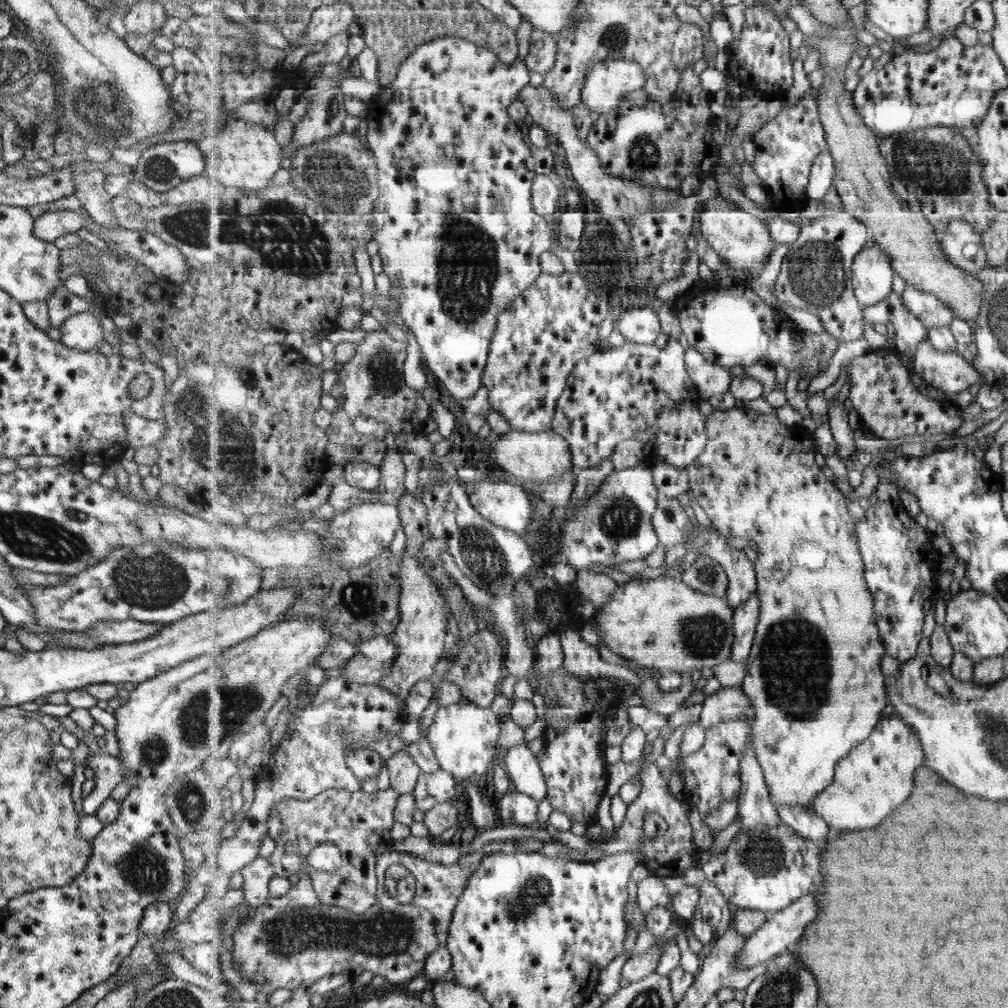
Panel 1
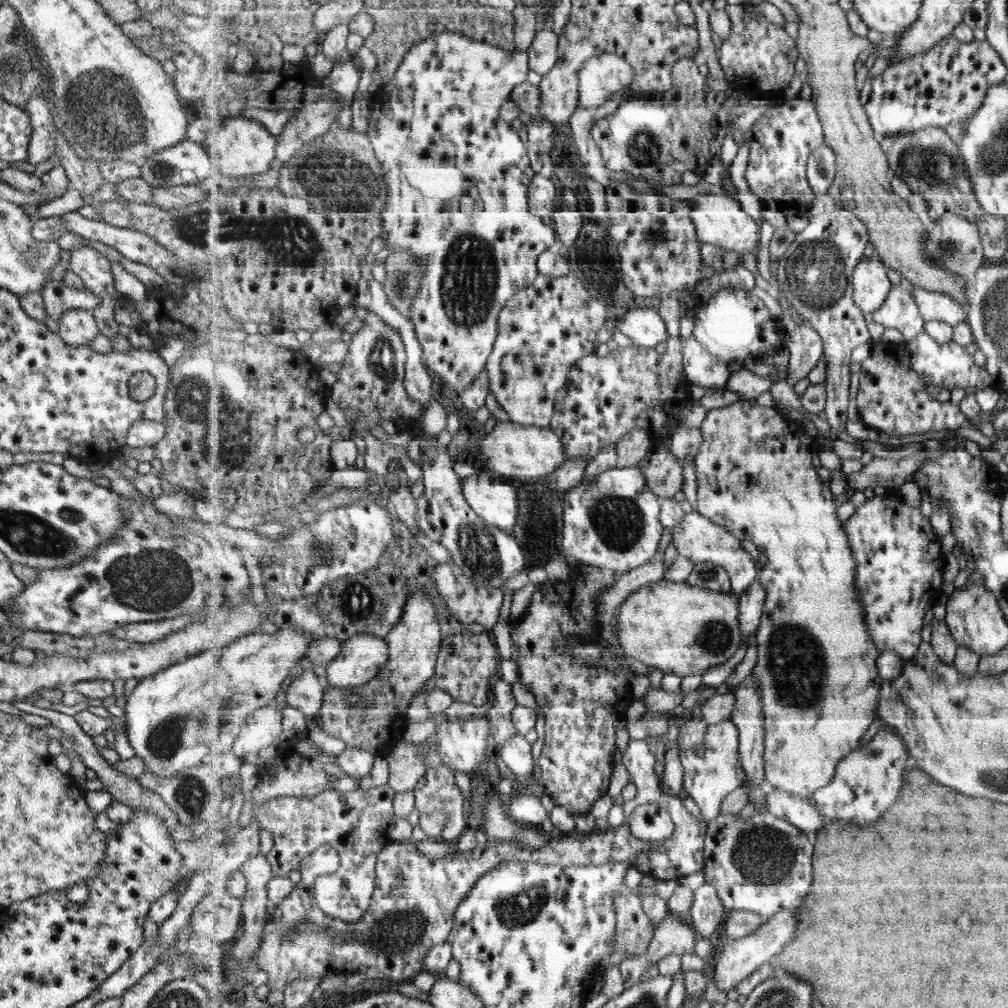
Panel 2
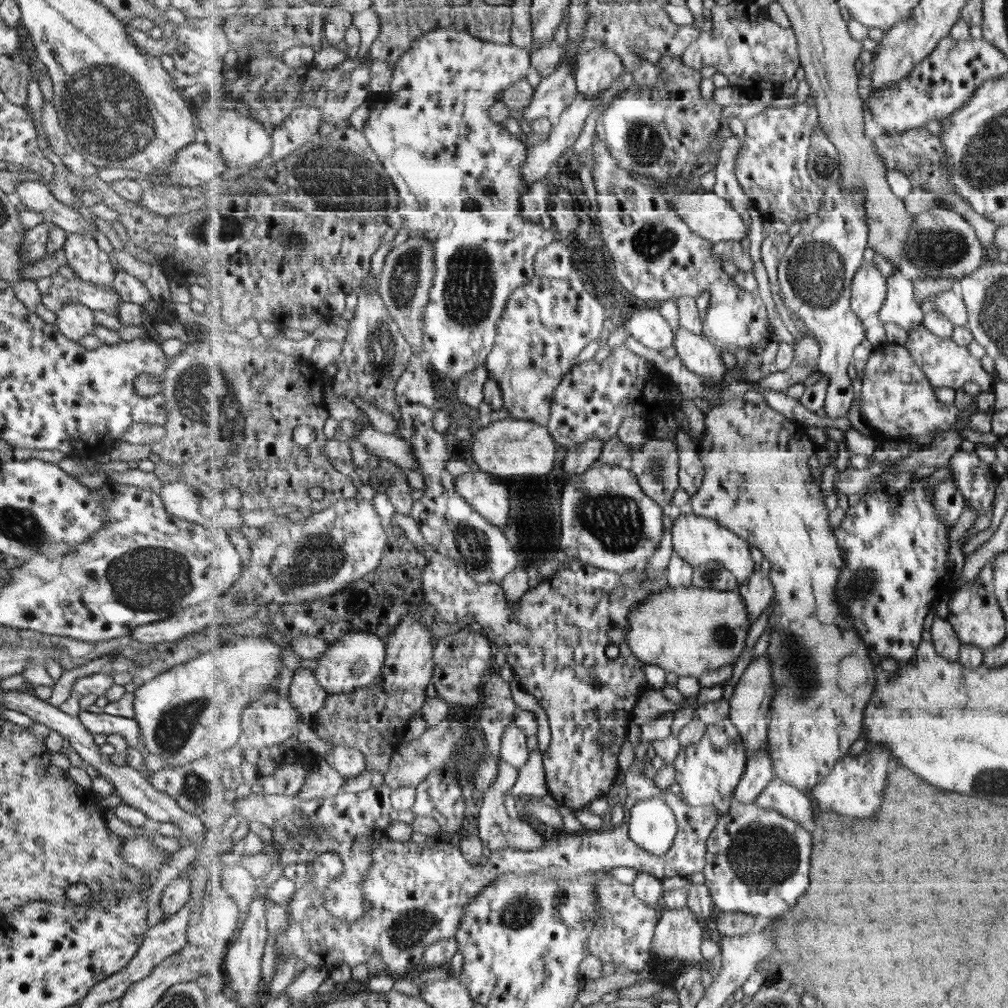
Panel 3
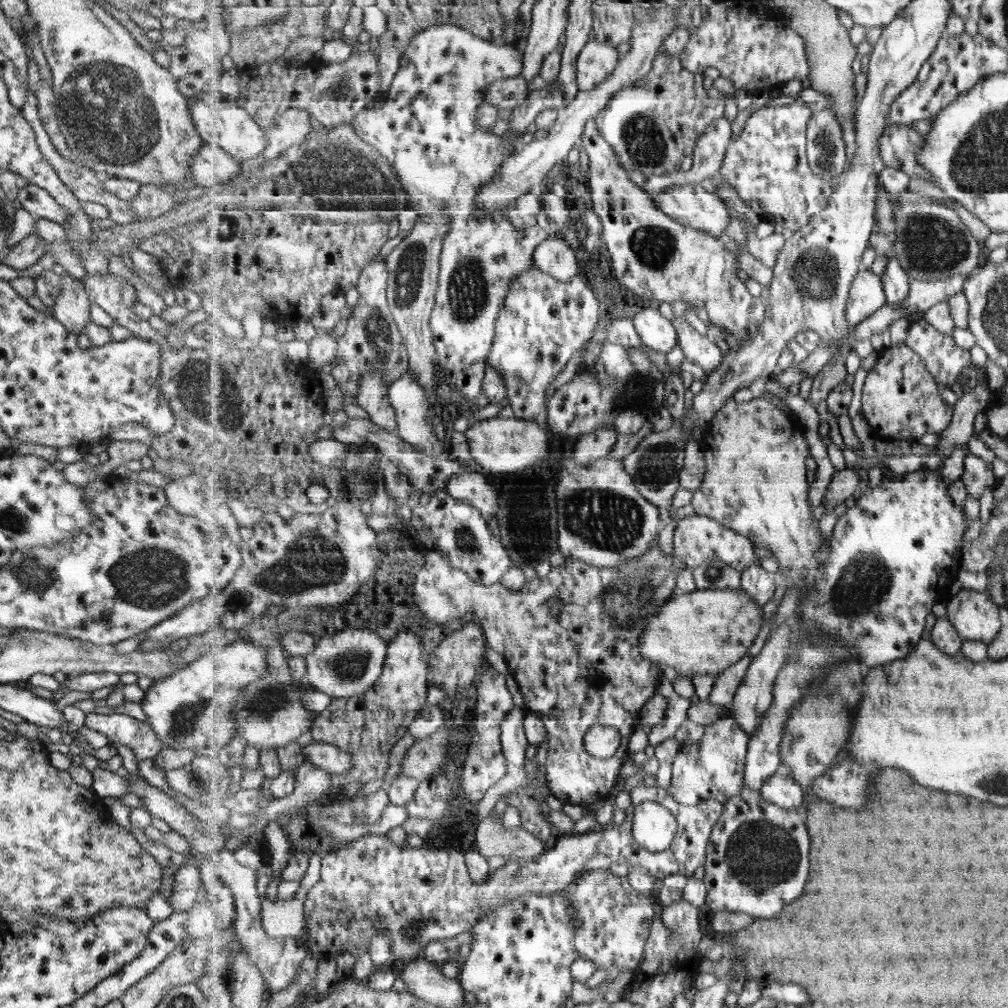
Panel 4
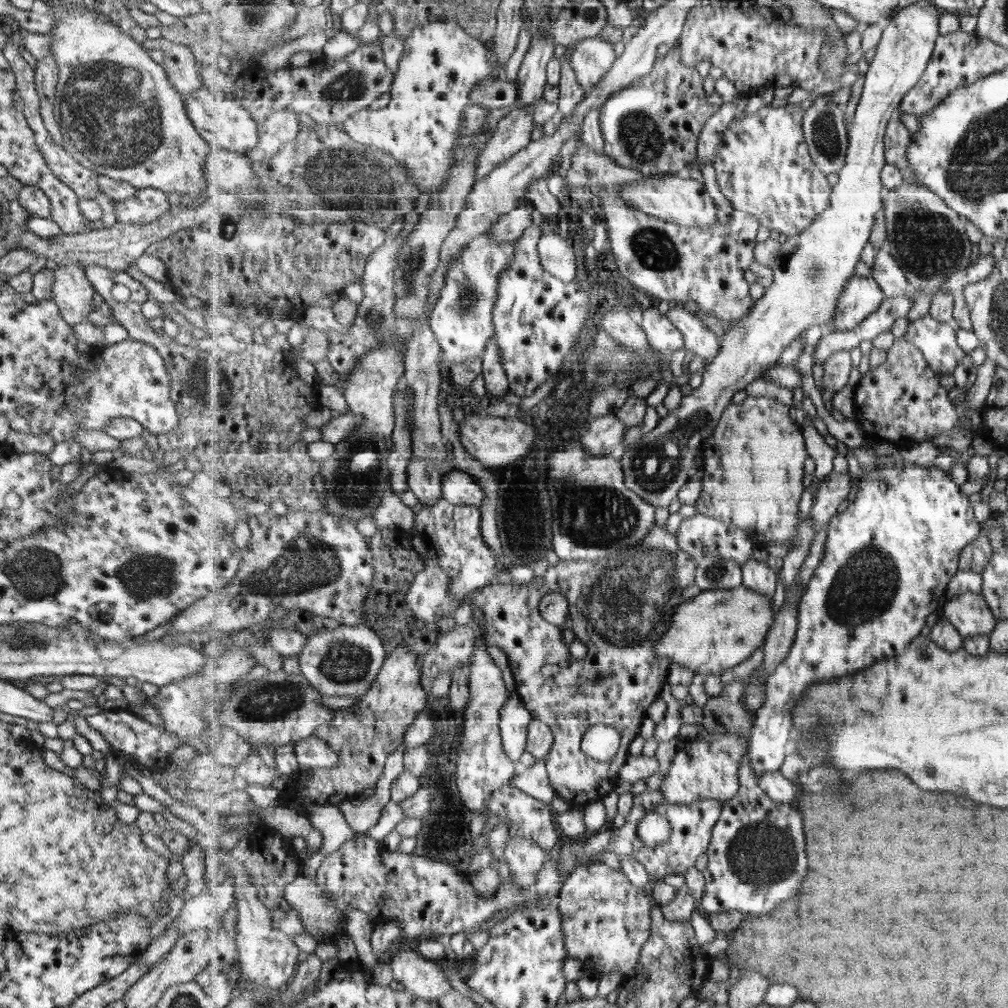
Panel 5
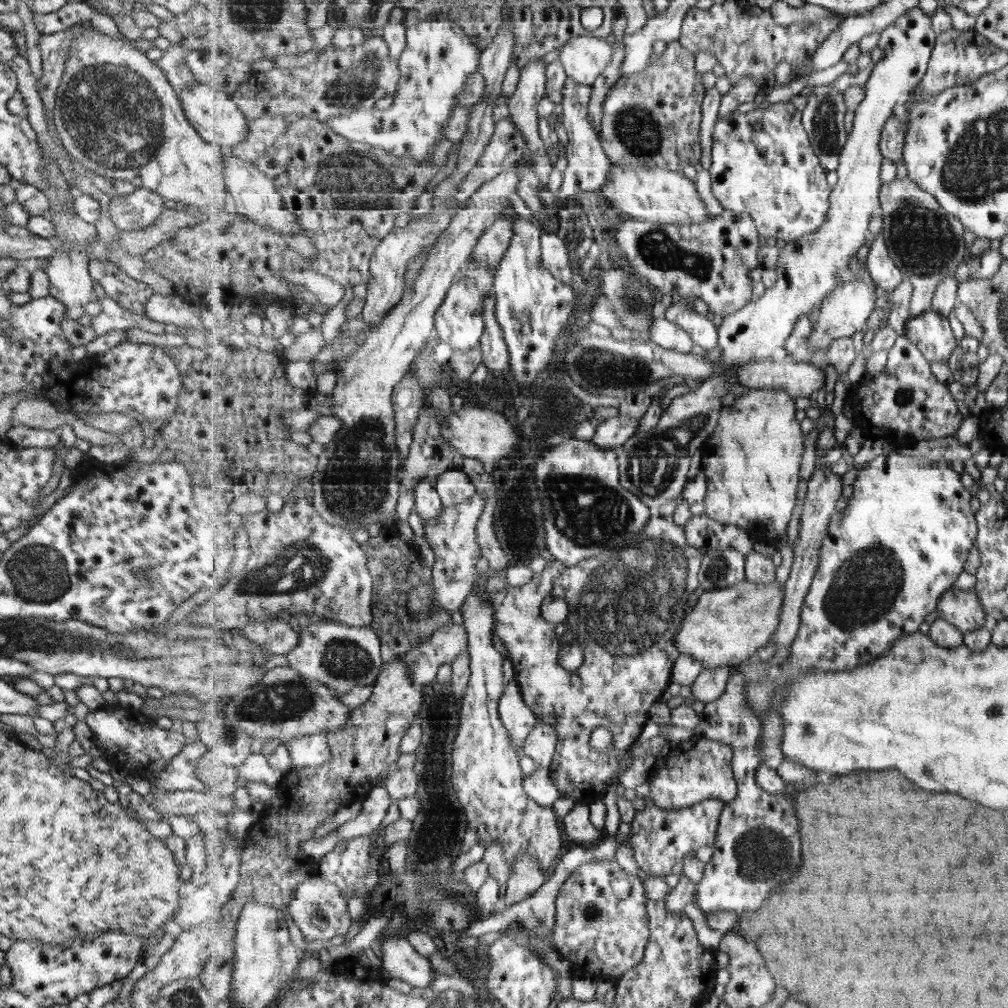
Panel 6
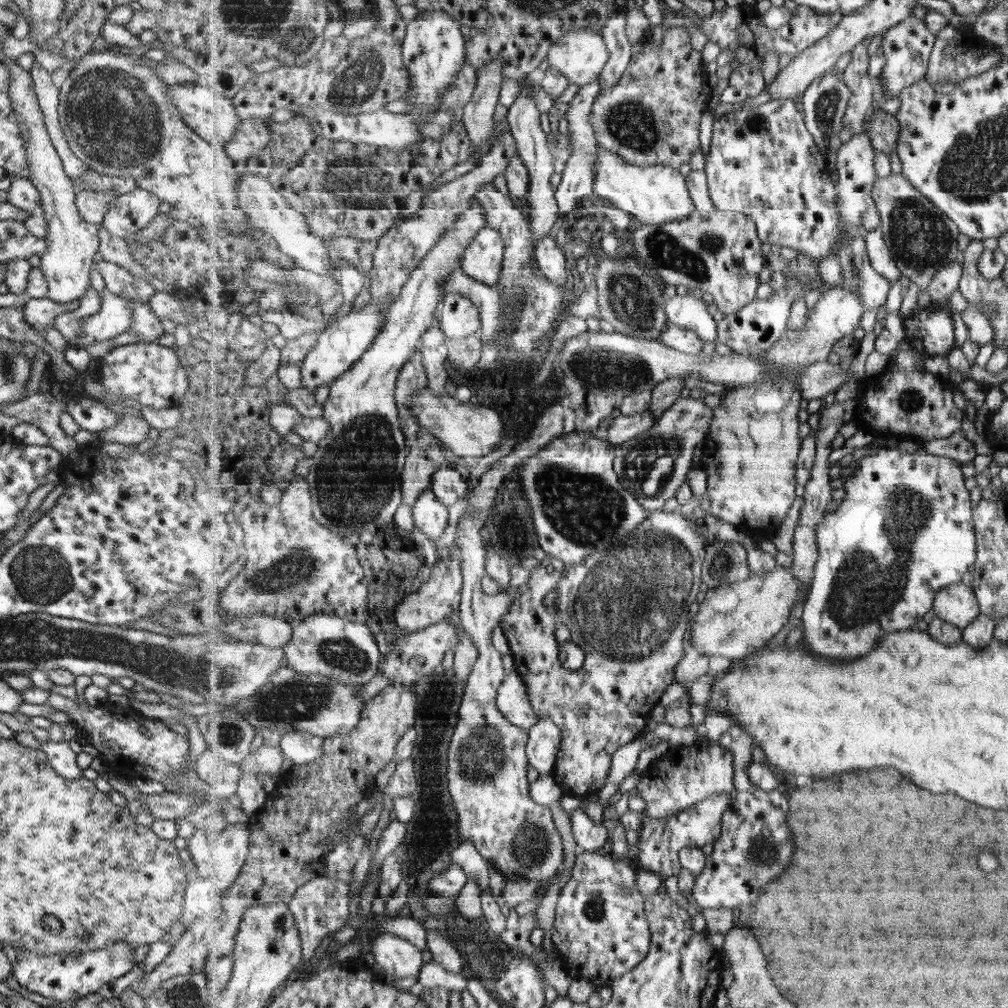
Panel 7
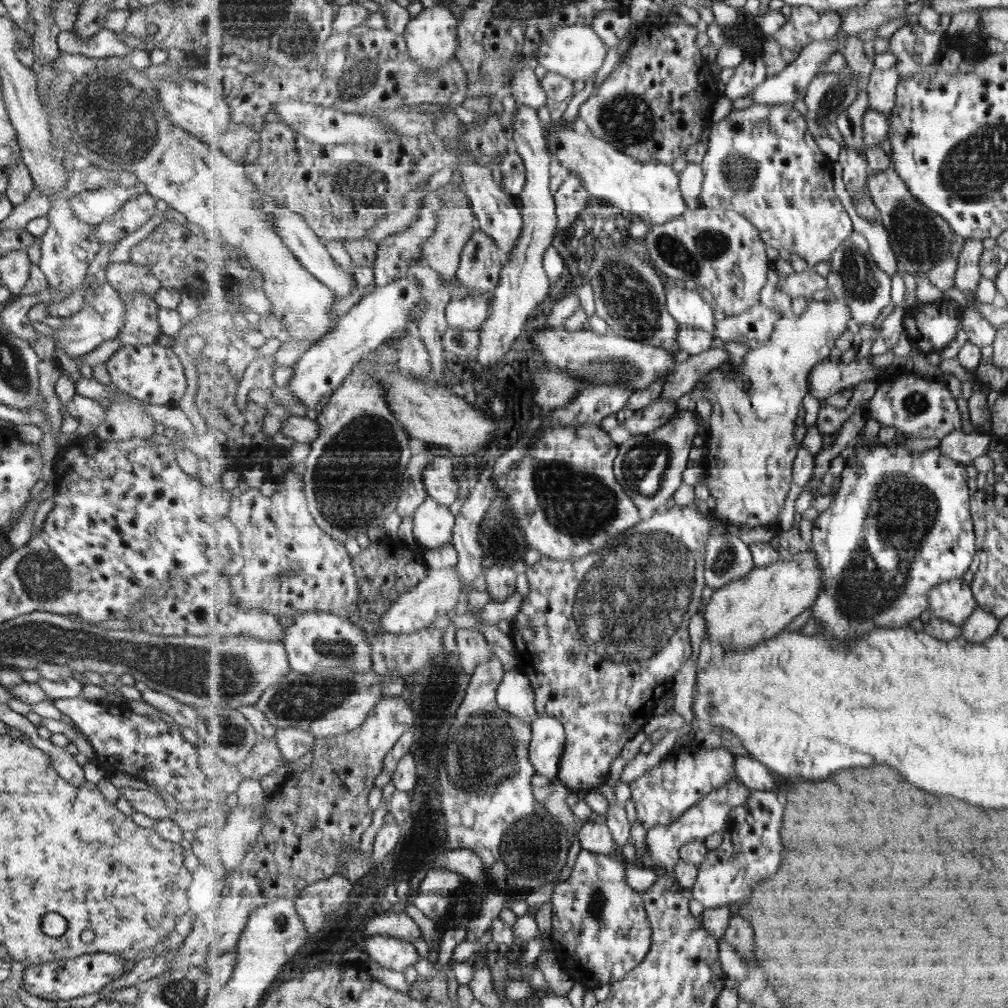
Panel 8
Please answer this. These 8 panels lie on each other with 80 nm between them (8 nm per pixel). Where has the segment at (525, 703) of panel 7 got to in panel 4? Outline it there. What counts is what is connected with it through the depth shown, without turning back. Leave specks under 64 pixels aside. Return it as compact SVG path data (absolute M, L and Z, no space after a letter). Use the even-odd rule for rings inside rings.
M515 707L505 717L502 728L502 750L509 764L525 766L527 760L527 748L530 744L525 731L525 718L527 718L527 710Z

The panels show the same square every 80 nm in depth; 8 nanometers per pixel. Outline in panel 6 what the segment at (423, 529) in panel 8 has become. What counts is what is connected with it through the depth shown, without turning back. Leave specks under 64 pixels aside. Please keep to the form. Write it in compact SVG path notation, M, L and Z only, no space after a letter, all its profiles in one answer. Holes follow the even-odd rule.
M423 477L414 488L414 509L419 514L422 524L439 522L438 516L445 507L436 487L436 477Z

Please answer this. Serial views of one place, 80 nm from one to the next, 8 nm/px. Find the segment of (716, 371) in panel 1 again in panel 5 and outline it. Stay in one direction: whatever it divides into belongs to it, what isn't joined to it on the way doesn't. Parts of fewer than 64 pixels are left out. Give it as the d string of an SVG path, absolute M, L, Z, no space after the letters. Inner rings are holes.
M674 304L667 316L683 333L685 349L690 350L694 356L706 360L705 366L718 356L721 348L720 338L689 310L685 310L682 305Z

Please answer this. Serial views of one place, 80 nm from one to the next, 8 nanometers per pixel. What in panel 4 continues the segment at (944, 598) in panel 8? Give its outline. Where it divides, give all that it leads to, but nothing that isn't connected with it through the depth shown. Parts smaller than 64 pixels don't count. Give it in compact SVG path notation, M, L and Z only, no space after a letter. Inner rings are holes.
M963 589L947 602L947 618L963 640L991 644L1000 635L1001 610L988 591Z

